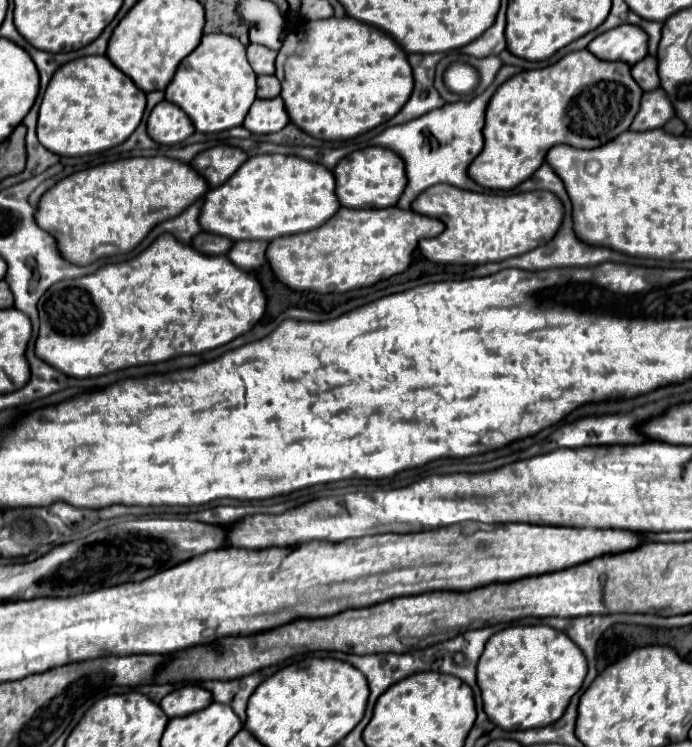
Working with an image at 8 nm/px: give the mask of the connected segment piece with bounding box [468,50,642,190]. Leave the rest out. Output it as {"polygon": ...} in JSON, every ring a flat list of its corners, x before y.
{"polygon":[[588,50,570,52,556,64,540,70,524,70,506,80,492,96,486,110,484,148,470,164,468,174,484,188,512,190,528,180,544,164,546,152,552,146,568,144,574,148,598,148,626,132,640,108,640,98,642,90,630,76,630,64,606,62]]}

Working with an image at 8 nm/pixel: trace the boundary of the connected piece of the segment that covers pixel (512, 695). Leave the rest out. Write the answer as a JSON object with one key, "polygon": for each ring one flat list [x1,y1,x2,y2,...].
{"polygon":[[510,626,496,632,478,662,484,712,502,730,542,728,556,722,588,672,584,652,552,626]]}

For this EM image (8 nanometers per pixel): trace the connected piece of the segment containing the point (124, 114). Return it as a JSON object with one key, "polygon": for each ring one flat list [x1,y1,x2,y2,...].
{"polygon":[[82,56,56,70,40,106,38,140,58,156,86,156,122,144,140,124,146,94,106,56]]}

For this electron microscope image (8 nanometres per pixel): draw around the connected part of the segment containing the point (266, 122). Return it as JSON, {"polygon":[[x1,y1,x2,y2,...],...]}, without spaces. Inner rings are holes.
{"polygon":[[280,96,270,100,254,100,246,120,244,128,248,128,252,134,272,134,282,130,288,124,288,112,284,108,284,102]]}

